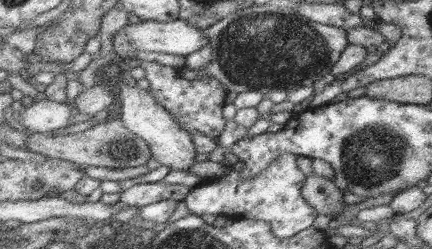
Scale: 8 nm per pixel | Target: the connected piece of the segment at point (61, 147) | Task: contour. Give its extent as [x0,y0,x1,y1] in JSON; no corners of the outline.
[26,120,151,169]

